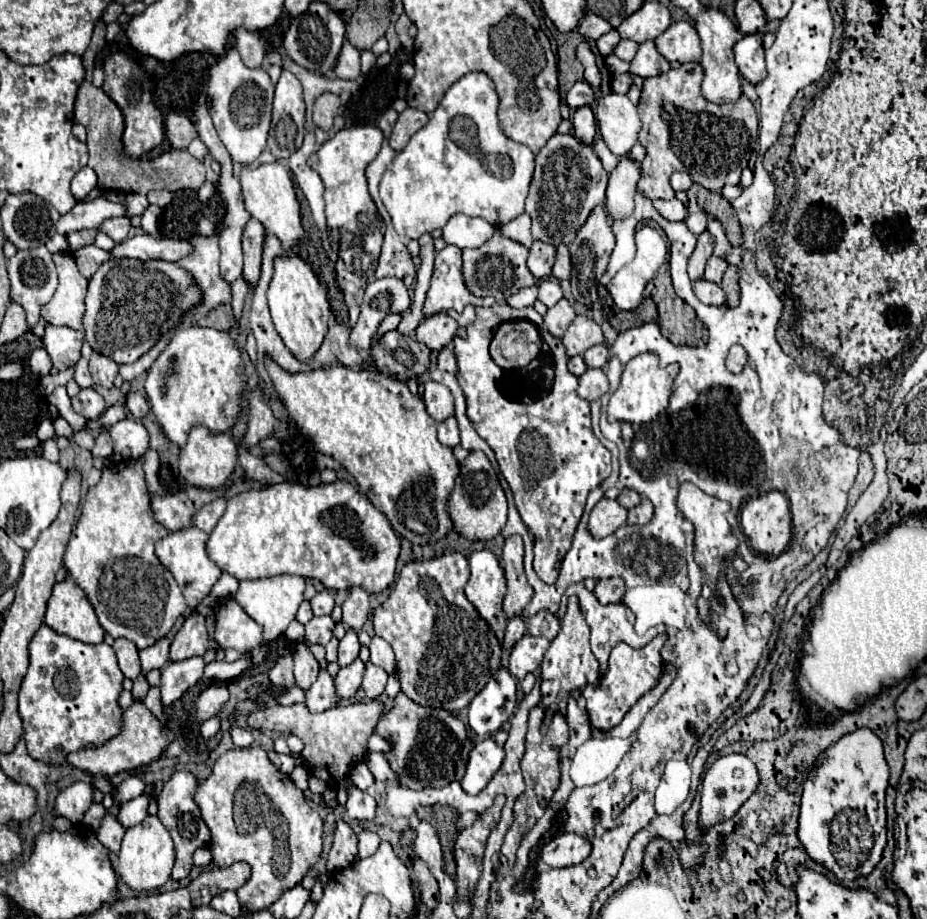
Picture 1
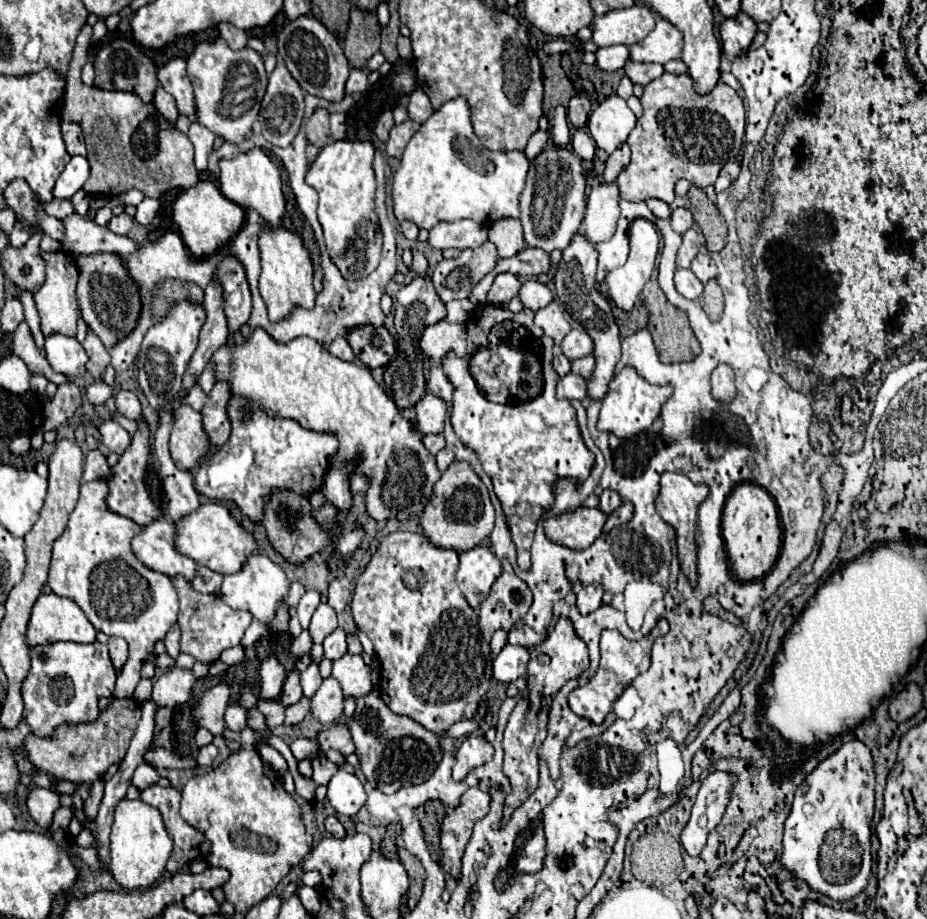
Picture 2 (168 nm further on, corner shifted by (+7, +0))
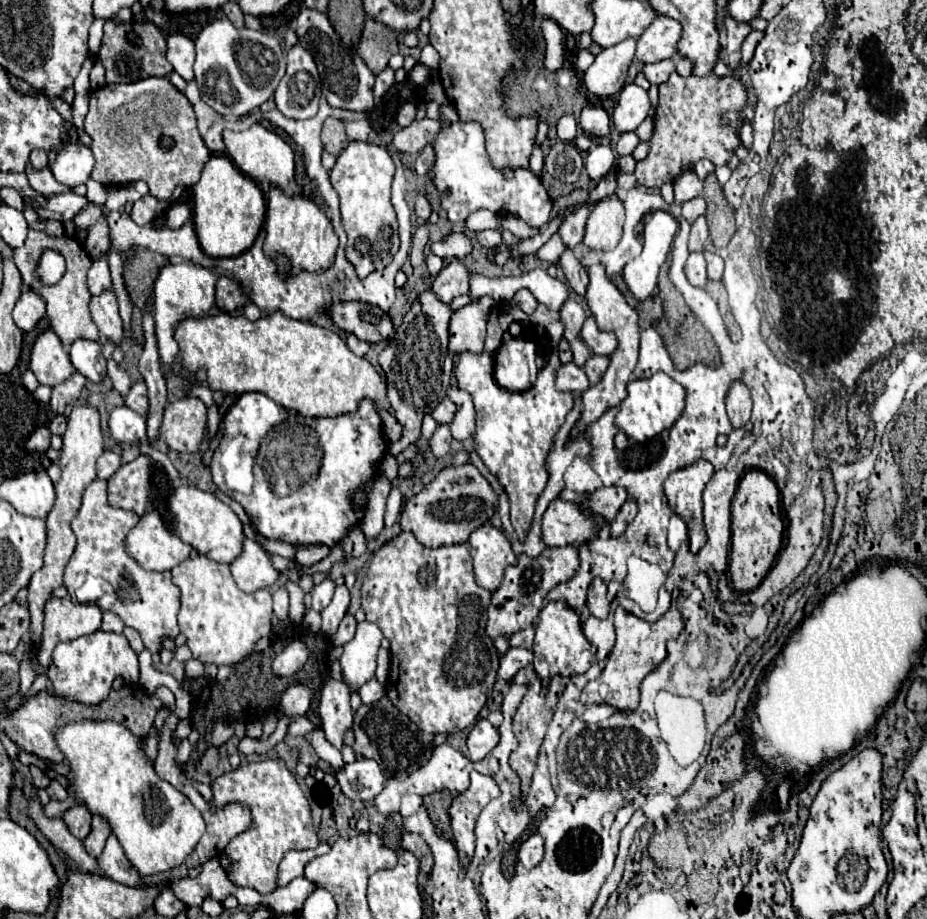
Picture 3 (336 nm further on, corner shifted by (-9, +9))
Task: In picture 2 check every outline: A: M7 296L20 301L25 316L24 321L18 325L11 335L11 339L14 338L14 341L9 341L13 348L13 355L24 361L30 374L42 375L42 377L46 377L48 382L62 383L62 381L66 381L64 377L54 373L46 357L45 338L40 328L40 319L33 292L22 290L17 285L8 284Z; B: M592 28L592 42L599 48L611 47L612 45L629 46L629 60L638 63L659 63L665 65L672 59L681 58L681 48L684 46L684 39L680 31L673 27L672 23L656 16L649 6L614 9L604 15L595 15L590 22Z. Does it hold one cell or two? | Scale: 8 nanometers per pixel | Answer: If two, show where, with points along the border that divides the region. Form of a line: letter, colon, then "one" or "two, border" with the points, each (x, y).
A: two, border (25, 320), (35, 344), (43, 349)
B: two, border (656, 16), (655, 24), (651, 29), (641, 39), (628, 45)

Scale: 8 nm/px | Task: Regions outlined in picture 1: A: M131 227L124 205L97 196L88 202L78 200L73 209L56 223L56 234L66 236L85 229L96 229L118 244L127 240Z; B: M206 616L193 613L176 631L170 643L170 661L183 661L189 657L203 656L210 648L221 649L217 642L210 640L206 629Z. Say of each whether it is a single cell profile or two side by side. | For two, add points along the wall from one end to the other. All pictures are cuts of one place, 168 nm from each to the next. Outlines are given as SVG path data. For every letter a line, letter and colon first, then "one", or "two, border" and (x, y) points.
A: two, border (126, 216), (106, 218), (95, 228)
B: one

